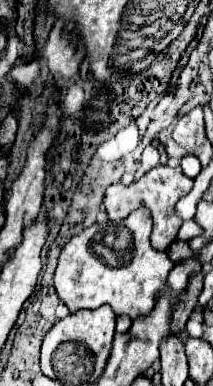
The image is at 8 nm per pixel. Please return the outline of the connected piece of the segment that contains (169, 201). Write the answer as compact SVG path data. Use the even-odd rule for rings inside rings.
M160 164L156 168L152 168L150 172L146 172L140 180L124 186L124 184L112 184L106 188L104 192L104 208L106 208L106 214L112 222L116 220L122 220L126 218L132 210L140 208L140 206L146 206L150 210L150 214L153 220L153 227L151 233L151 244L156 250L168 250L170 244L176 240L178 236L178 230L182 226L182 220L176 216L174 212L174 206L176 202L186 196L190 190L192 190L194 182L182 174L182 168L180 166L168 166L168 164Z

